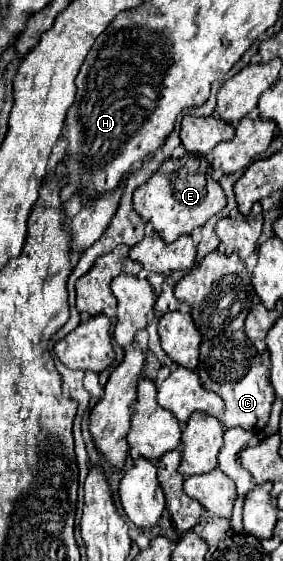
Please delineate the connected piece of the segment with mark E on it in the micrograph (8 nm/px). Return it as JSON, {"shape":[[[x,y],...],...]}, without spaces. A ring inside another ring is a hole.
{"shape":[[[195,154],[185,156],[183,166],[181,166],[181,158],[165,160],[159,172],[155,172],[155,176],[151,176],[133,194],[135,212],[139,212],[143,220],[151,222],[155,232],[167,244],[171,244],[175,238],[183,234],[191,234],[193,228],[203,226],[211,216],[215,216],[225,208],[225,202],[227,200],[221,186],[211,178],[207,158]]]}

